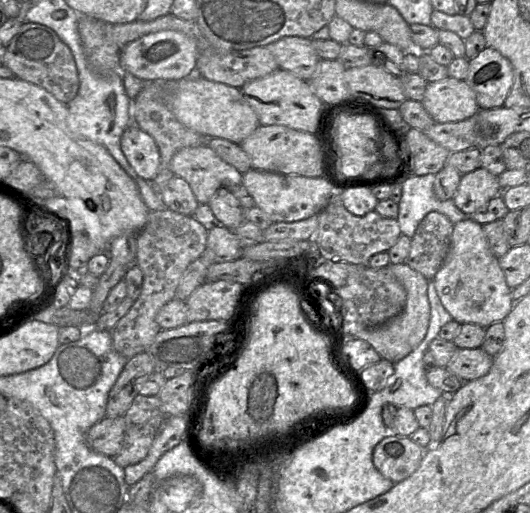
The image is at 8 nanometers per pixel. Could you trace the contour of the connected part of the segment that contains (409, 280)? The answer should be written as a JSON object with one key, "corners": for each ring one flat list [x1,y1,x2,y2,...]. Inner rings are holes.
{"corners":[[406,263,389,264,388,268,407,292,407,301,403,311,385,324,361,330,355,337,350,338,358,338,368,342,382,359,395,364,416,349,426,336,430,322,430,303,427,295,429,281]]}

